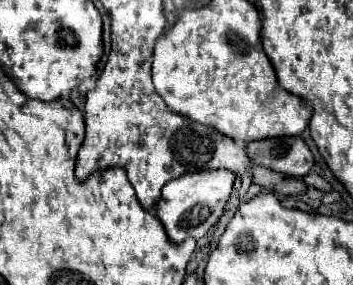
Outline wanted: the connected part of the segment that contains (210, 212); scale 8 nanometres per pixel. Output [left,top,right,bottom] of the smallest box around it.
[155,170,233,244]

